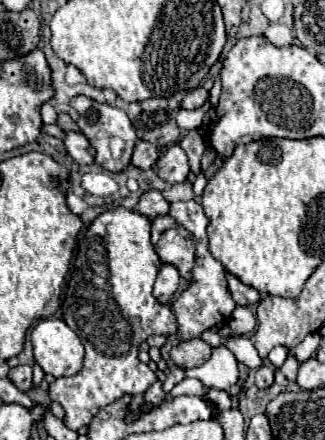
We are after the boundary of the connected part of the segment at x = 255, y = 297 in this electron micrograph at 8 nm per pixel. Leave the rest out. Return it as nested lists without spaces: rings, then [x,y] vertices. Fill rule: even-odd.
[[[225,272],[225,278],[227,278],[227,284],[229,284],[229,292],[239,306],[249,306],[249,304],[259,302],[259,292],[255,288],[243,284],[237,276],[233,276],[229,272]]]

